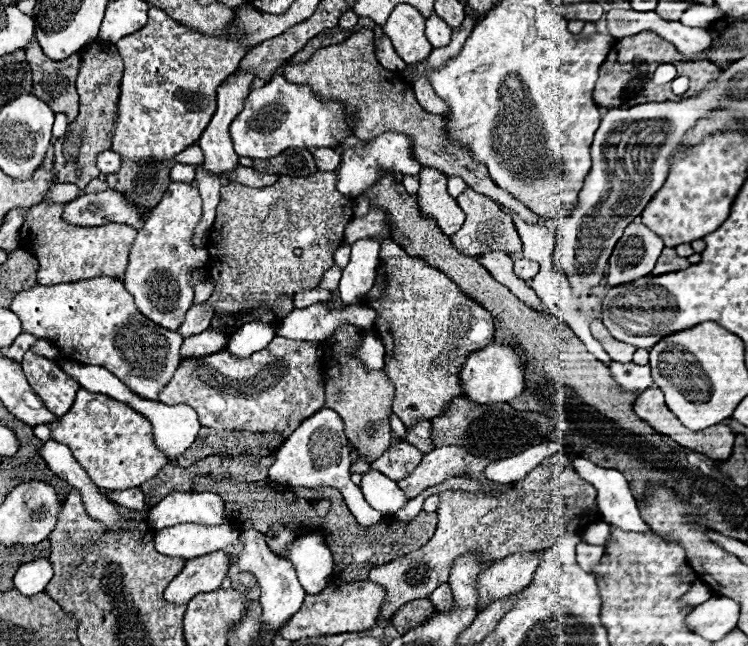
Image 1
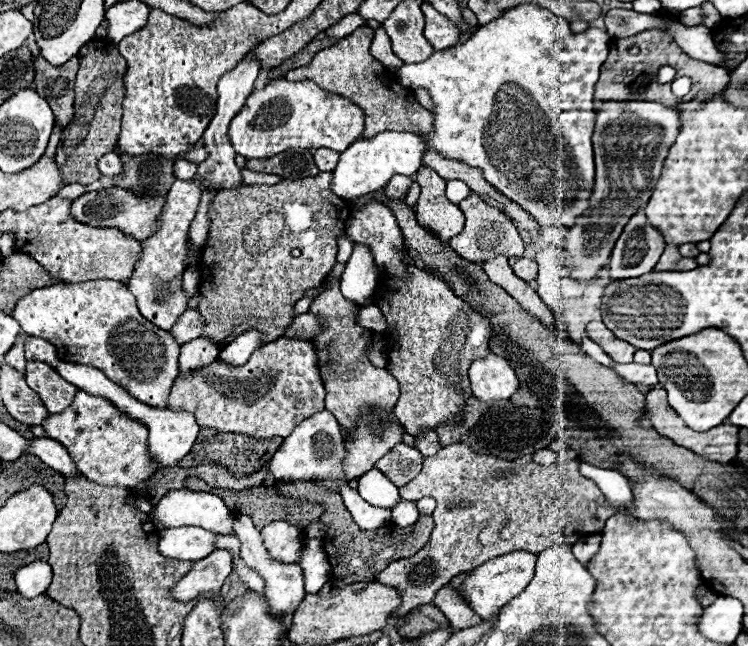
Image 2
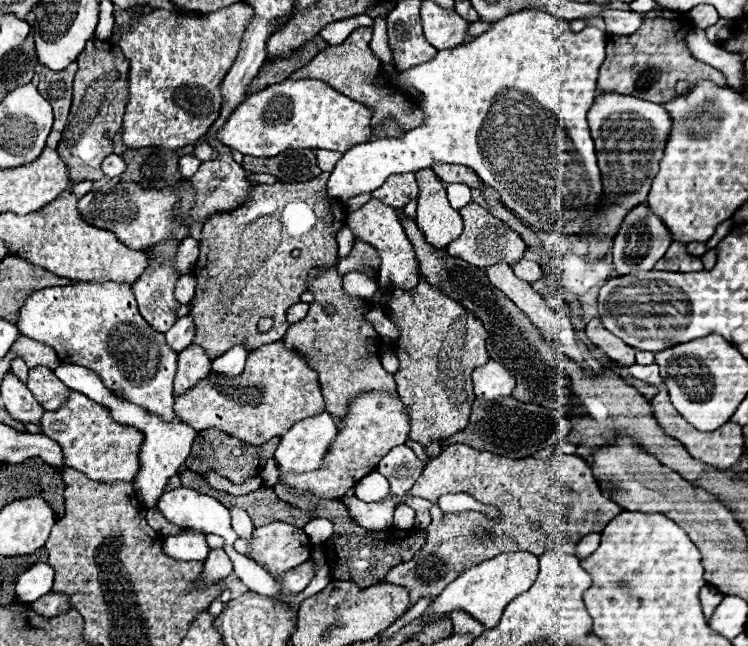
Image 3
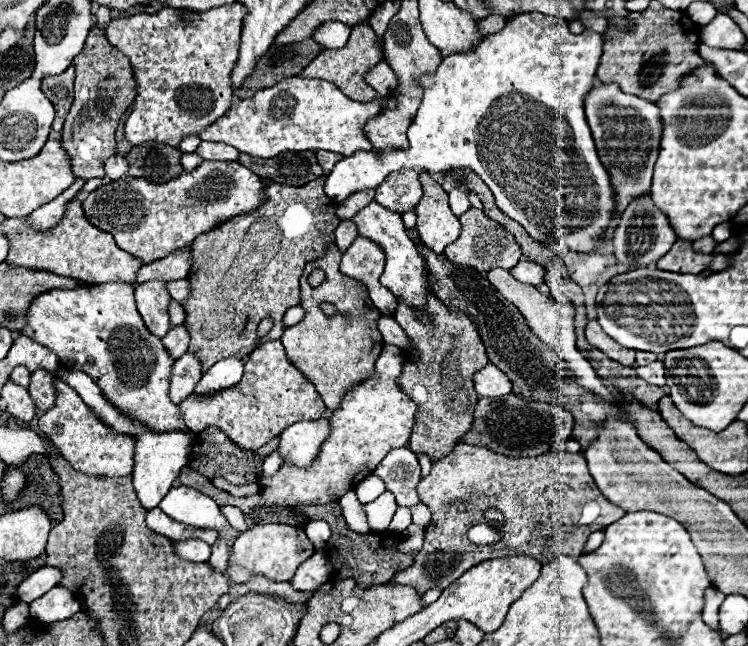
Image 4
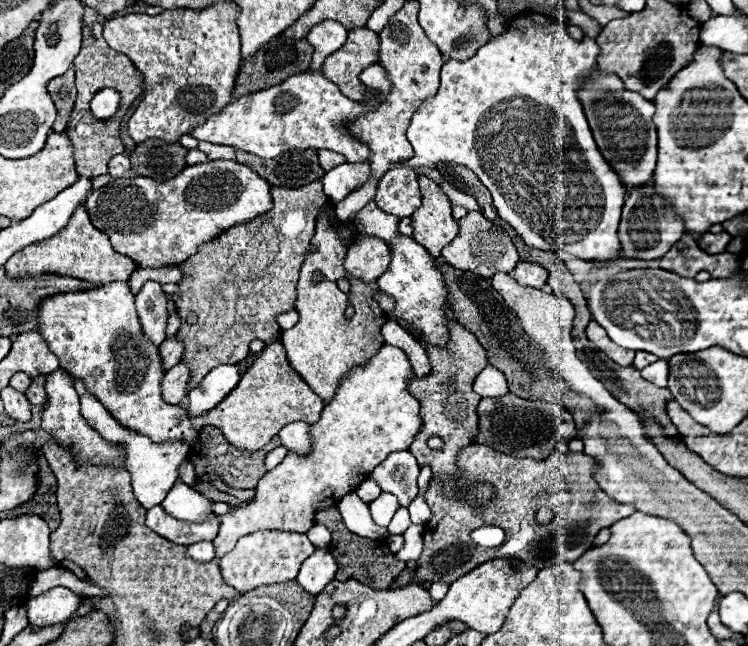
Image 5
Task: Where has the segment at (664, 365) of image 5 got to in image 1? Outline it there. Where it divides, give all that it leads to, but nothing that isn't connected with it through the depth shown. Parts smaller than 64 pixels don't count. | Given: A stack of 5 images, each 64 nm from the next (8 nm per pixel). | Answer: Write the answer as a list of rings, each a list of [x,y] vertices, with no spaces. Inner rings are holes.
[[[612,362],[612,364],[610,364],[610,372],[612,372],[614,380],[616,380],[624,390],[644,392],[644,390],[648,390],[648,388],[654,386],[650,366],[640,366],[640,364],[634,364],[634,362],[628,362],[628,364]]]

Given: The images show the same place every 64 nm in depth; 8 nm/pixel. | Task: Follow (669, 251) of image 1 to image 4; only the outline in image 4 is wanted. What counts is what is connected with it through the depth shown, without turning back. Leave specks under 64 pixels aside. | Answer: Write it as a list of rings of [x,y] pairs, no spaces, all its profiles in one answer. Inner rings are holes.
[[[678,238],[672,250],[658,260],[658,268],[678,274],[700,274],[706,268],[722,272],[728,268],[728,254],[700,254],[692,248],[692,240]]]

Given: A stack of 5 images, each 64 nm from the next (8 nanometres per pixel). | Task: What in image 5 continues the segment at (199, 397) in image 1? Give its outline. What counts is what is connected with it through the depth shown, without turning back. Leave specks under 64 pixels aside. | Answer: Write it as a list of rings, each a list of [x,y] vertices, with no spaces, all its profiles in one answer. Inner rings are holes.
[[[276,342],[260,352],[258,360],[240,378],[238,386],[214,410],[200,418],[190,418],[190,422],[196,430],[202,426],[220,428],[224,438],[240,450],[260,450],[290,422],[318,422],[322,408],[324,400],[292,370],[282,344]]]

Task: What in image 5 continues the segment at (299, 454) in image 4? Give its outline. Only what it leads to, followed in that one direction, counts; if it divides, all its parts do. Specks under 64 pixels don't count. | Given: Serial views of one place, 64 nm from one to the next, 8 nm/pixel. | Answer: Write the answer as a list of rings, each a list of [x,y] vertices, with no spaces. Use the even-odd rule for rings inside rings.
[[[292,422],[288,426],[284,426],[278,432],[282,444],[288,450],[296,450],[298,454],[306,454],[310,450],[310,434],[308,434],[308,424],[304,422]]]

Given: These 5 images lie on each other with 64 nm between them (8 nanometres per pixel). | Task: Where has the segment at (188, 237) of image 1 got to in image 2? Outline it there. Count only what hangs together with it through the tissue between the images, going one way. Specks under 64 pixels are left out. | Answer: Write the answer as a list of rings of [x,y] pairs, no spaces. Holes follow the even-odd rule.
[[[176,180],[168,192],[166,206],[158,220],[158,232],[142,242],[142,258],[136,264],[132,278],[128,280],[130,292],[136,296],[140,314],[162,330],[170,330],[180,314],[186,310],[186,296],[182,292],[182,274],[186,270],[186,240],[192,218],[200,204],[200,186],[196,182]]]

